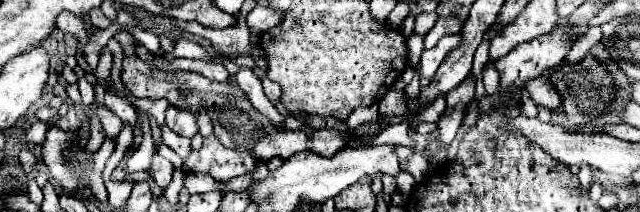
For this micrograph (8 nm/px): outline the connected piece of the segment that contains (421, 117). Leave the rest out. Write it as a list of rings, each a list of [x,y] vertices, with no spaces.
[[[441,94],[440,96],[438,96],[438,98],[436,98],[434,102],[432,102],[432,104],[426,106],[426,108],[424,108],[424,110],[420,114],[414,115],[412,125],[413,129],[417,129],[419,121],[436,123],[445,111],[445,98],[446,95]]]

